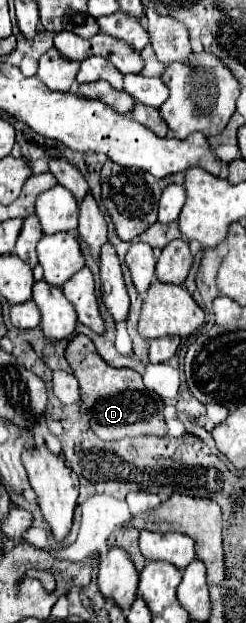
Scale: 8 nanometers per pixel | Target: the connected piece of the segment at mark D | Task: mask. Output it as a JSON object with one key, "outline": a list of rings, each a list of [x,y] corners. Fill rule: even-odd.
{"outline":[[[75,334],[69,340],[65,358],[79,380],[81,402],[87,406],[91,428],[101,440],[121,440],[141,434],[167,434],[167,424],[163,420],[163,400],[143,386],[139,372],[129,368],[113,368],[103,362],[93,342],[85,334]]]}

